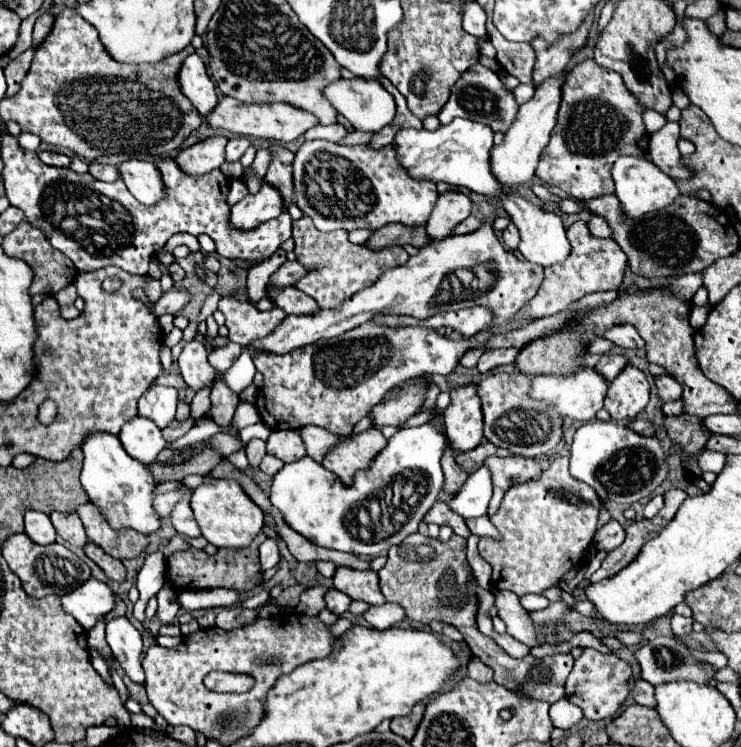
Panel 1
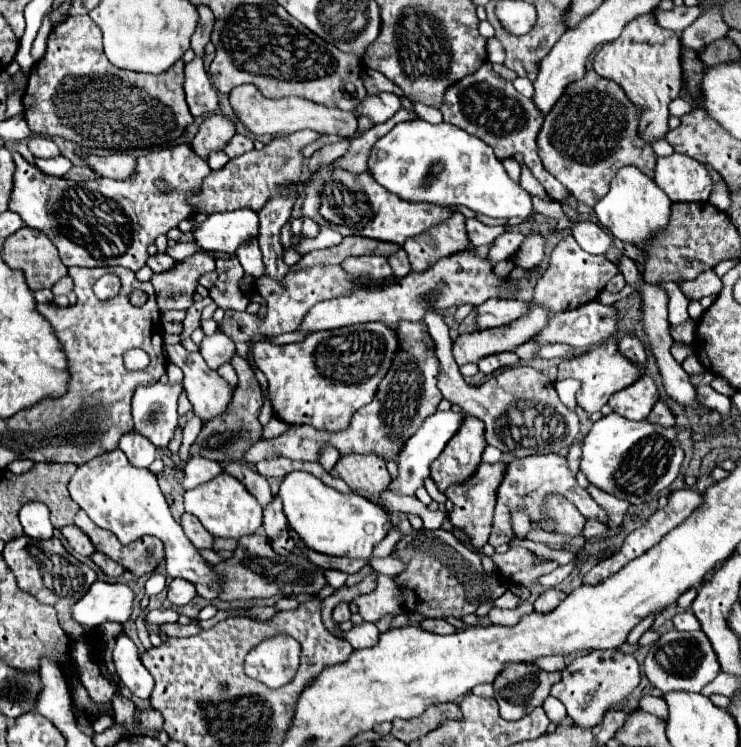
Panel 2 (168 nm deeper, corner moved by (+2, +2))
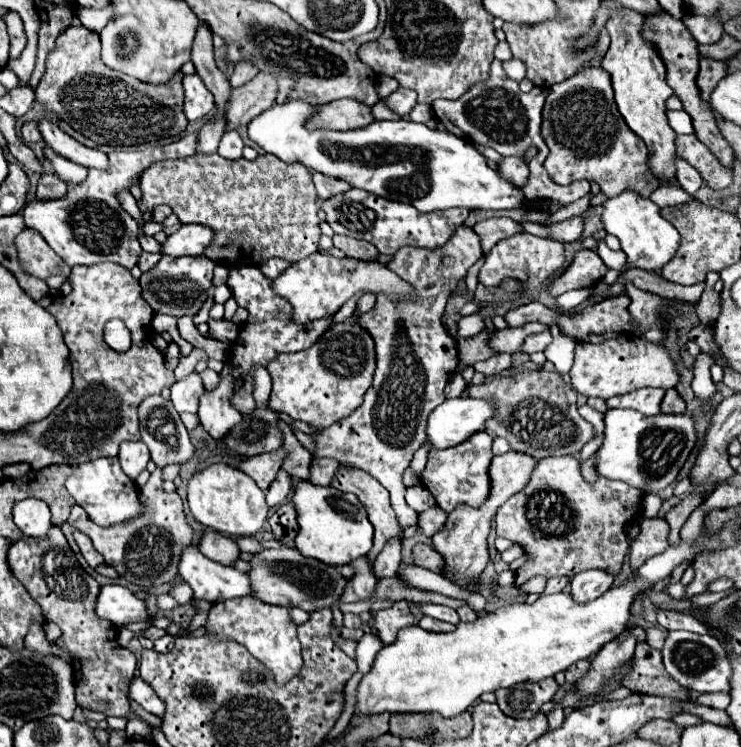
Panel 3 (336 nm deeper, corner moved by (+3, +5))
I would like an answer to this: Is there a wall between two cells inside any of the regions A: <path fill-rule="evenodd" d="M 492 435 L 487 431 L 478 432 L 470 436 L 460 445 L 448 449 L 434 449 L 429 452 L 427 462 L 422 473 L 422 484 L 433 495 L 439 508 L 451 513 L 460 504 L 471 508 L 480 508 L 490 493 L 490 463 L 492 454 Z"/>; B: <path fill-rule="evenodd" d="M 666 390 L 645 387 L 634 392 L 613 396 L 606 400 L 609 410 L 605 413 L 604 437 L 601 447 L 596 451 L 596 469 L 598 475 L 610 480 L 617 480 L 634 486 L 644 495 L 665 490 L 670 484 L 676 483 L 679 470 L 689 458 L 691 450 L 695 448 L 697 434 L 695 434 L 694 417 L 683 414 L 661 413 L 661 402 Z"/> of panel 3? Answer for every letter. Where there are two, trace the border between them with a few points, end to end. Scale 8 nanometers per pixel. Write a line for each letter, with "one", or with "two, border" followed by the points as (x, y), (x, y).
A: one
B: two, border (609, 409), (631, 408), (650, 416), (660, 413)

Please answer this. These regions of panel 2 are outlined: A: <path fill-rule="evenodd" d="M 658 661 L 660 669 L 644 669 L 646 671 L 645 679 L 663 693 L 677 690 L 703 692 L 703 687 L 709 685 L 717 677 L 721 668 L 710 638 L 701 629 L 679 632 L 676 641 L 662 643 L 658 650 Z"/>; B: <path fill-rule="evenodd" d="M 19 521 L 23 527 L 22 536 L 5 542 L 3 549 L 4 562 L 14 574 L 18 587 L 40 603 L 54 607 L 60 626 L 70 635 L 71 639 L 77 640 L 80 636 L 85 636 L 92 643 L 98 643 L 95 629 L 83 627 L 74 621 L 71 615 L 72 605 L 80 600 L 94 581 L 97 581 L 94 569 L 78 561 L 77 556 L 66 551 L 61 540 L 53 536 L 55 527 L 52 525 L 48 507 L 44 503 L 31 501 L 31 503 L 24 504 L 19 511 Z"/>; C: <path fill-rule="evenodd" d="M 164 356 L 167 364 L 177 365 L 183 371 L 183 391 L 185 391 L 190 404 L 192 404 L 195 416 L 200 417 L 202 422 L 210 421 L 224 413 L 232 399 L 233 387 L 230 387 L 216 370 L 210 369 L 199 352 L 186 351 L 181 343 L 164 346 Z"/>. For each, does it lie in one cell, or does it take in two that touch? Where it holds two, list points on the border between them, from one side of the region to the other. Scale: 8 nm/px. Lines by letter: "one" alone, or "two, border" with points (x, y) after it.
A: one
B: two, border (23, 534), (39, 539), (52, 537)
C: one

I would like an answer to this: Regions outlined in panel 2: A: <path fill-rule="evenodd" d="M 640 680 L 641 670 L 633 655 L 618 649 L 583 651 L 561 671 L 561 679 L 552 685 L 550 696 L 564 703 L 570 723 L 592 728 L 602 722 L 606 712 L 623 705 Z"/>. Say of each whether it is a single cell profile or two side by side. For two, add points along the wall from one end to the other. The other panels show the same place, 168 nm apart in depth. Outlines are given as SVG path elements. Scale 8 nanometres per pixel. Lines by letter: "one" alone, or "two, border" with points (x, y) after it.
A: one

